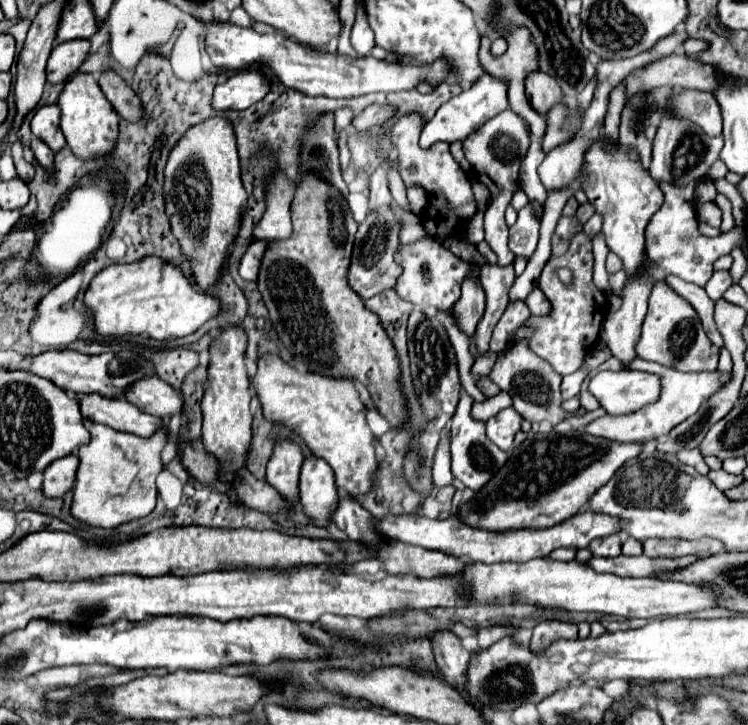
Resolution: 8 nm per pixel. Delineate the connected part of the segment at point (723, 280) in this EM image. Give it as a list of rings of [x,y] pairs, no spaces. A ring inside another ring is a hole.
[[[720,270],[720,272],[714,272],[712,278],[708,280],[706,284],[706,292],[712,300],[720,300],[722,294],[732,286],[732,278],[730,278],[730,272],[728,270]]]

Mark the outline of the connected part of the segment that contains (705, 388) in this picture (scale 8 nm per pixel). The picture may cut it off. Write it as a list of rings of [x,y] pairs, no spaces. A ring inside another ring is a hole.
[[[634,359],[628,365],[629,369],[654,372],[660,378],[662,390],[660,390],[660,398],[636,412],[630,414],[622,414],[622,416],[612,416],[612,414],[604,414],[596,420],[592,420],[586,426],[586,432],[592,436],[602,436],[608,440],[616,440],[616,442],[638,442],[638,440],[656,440],[664,434],[668,434],[672,428],[676,428],[680,422],[684,422],[688,416],[692,416],[694,412],[700,410],[700,406],[714,394],[720,390],[720,386],[728,384],[732,380],[730,372],[678,372],[672,368],[664,368],[658,366],[654,362]]]

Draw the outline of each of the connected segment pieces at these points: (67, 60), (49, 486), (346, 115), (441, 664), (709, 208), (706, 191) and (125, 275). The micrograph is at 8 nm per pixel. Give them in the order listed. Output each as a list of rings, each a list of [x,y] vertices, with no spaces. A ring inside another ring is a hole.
[[[70,40],[54,46],[46,66],[46,80],[50,84],[66,82],[84,62],[88,50],[90,50],[90,40]]]
[[[70,454],[66,458],[56,460],[44,470],[44,482],[42,482],[42,492],[46,498],[60,498],[68,490],[72,490],[74,484],[74,474],[76,474],[76,454]]]
[[[350,108],[336,110],[336,112],[334,112],[334,118],[336,118],[336,136],[352,124],[352,116],[354,116],[354,114],[352,114],[352,110],[350,110]]]
[[[436,632],[432,638],[436,664],[442,672],[442,676],[454,686],[454,688],[466,688],[466,670],[470,662],[470,652],[464,650],[460,640],[452,632]]]
[[[704,202],[702,206],[698,206],[698,222],[706,222],[708,226],[720,228],[722,222],[722,212],[714,202]]]
[[[700,180],[698,186],[696,186],[696,196],[698,196],[698,202],[704,202],[704,200],[714,200],[716,198],[716,188],[710,180]]]
[[[146,256],[142,260],[136,260],[132,264],[112,264],[98,272],[88,290],[84,292],[84,306],[92,312],[94,330],[100,336],[114,336],[120,338],[124,334],[128,336],[140,336],[146,334],[152,340],[168,340],[168,338],[182,338],[188,334],[194,334],[204,322],[218,316],[222,310],[220,298],[206,294],[196,288],[196,284],[186,278],[174,262],[166,262],[160,256]]]

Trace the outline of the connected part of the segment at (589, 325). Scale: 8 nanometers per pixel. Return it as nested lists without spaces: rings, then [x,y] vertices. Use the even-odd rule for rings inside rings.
[[[580,232],[572,238],[570,250],[560,260],[550,258],[548,264],[544,266],[542,274],[540,274],[538,288],[552,302],[552,314],[544,316],[544,318],[530,316],[526,320],[526,324],[520,326],[520,332],[516,332],[516,336],[514,336],[514,338],[526,338],[530,342],[530,348],[540,358],[548,360],[552,364],[552,368],[562,376],[576,372],[580,368],[584,356],[588,354],[586,348],[590,348],[598,340],[598,330],[600,330],[602,320],[594,320],[598,292],[592,284],[592,264],[594,264],[592,242],[584,232]],[[560,268],[568,268],[574,274],[574,284],[572,286],[564,286],[558,280],[558,270]]]

